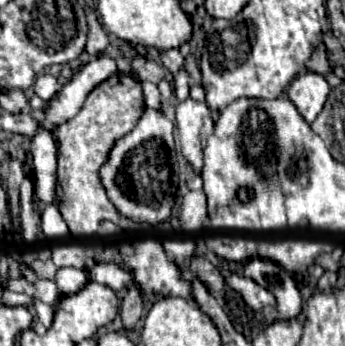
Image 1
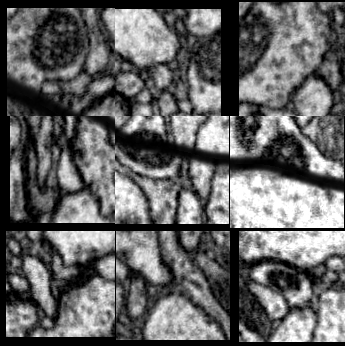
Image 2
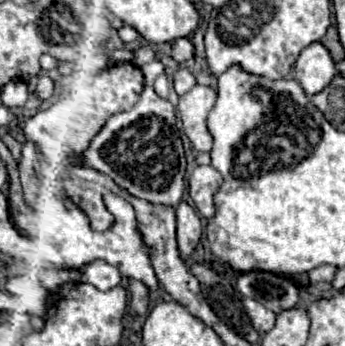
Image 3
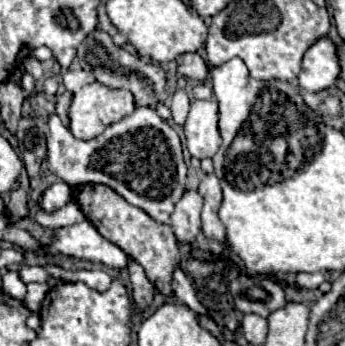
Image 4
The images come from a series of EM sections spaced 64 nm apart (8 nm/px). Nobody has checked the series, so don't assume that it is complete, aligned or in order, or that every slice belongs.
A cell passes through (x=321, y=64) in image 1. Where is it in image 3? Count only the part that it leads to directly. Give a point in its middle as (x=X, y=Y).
(x=331, y=41)

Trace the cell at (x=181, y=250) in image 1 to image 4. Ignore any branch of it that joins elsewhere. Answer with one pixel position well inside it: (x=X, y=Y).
(x=186, y=221)

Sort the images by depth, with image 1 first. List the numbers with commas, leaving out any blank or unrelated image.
1, 2, 3, 4

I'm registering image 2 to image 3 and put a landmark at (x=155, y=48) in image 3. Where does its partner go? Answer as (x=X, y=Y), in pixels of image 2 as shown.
(x=139, y=79)

